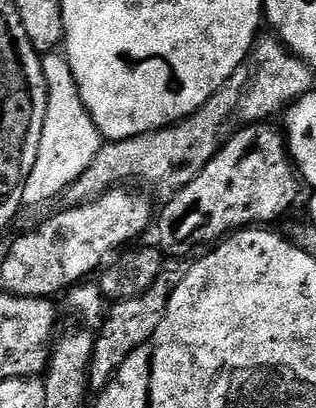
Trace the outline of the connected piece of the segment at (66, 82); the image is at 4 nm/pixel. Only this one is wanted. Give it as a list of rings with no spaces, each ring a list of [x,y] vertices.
[[[70,72],[57,75],[55,99],[52,100],[51,111],[47,114],[47,131],[43,134],[43,147],[40,150],[38,147],[33,169],[27,180],[28,195],[35,200],[46,199],[69,184],[81,180],[89,164],[93,164],[93,160],[101,156],[106,145],[107,141],[102,136],[97,122],[93,120],[84,104],[75,76]]]

